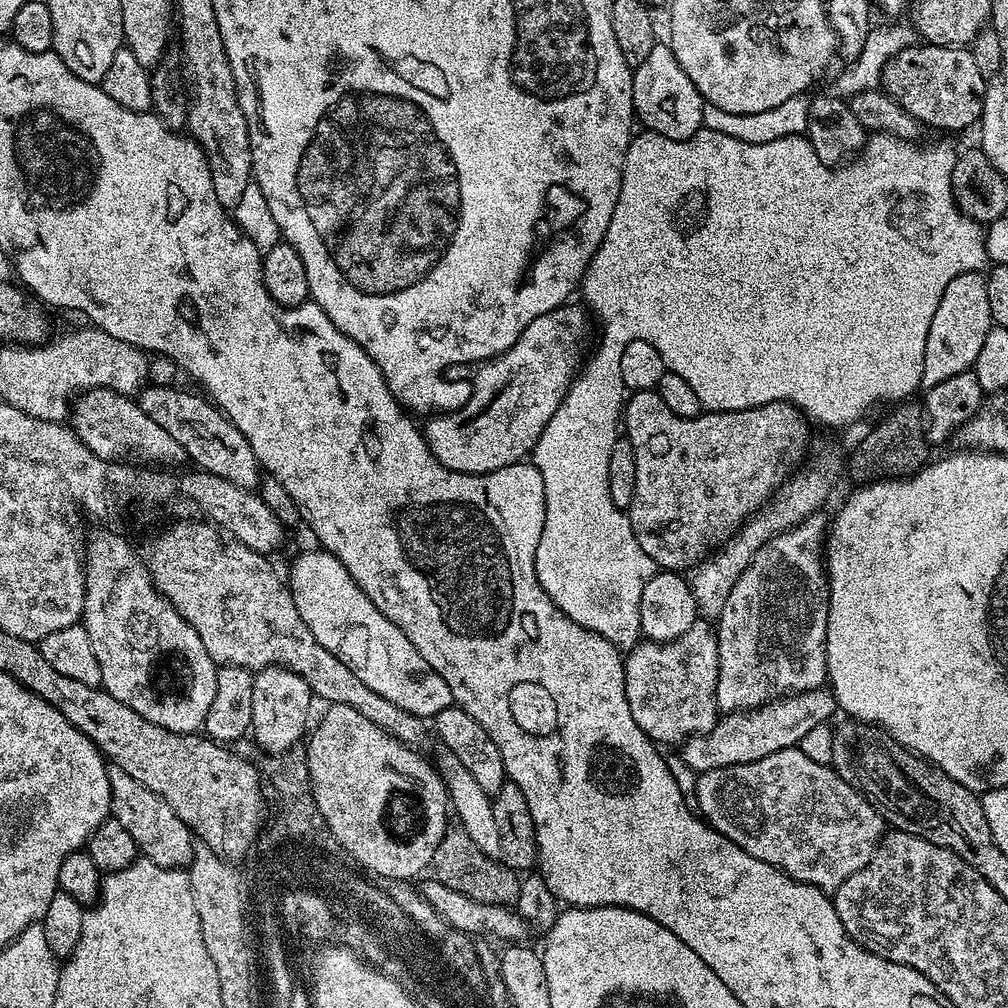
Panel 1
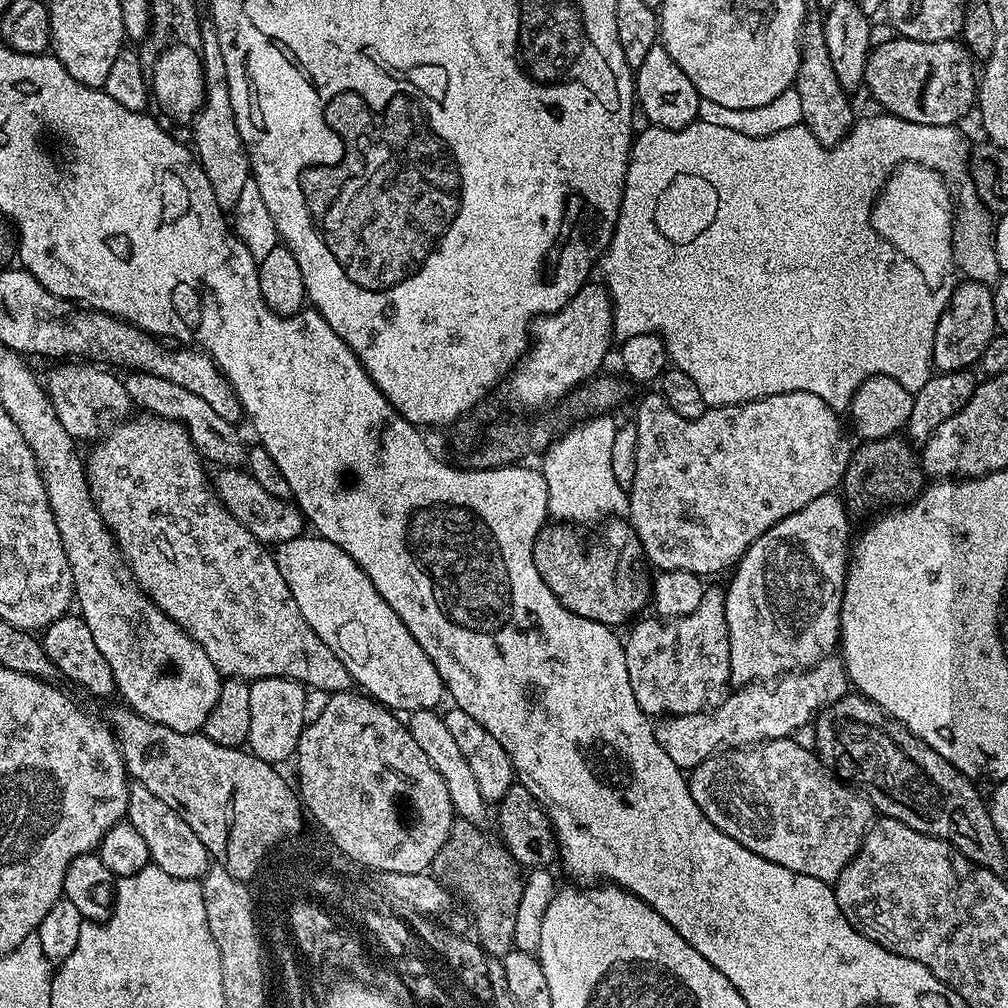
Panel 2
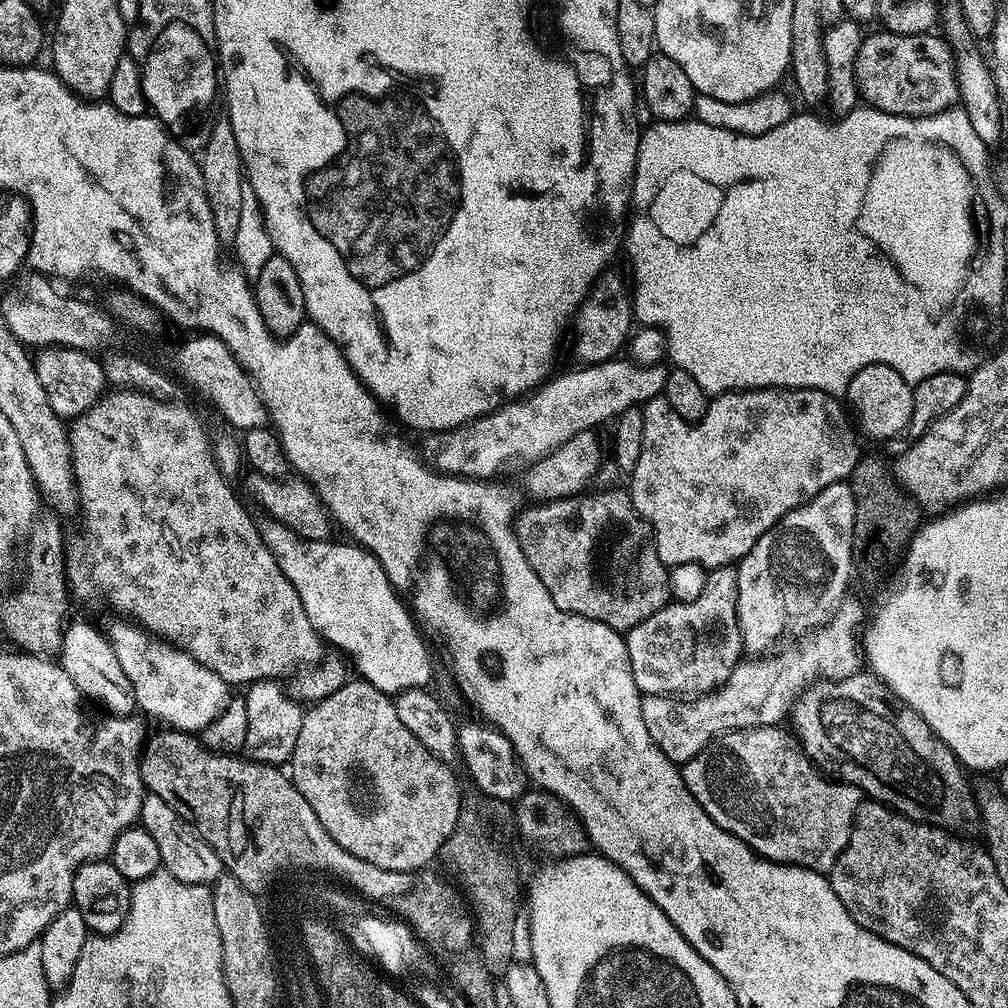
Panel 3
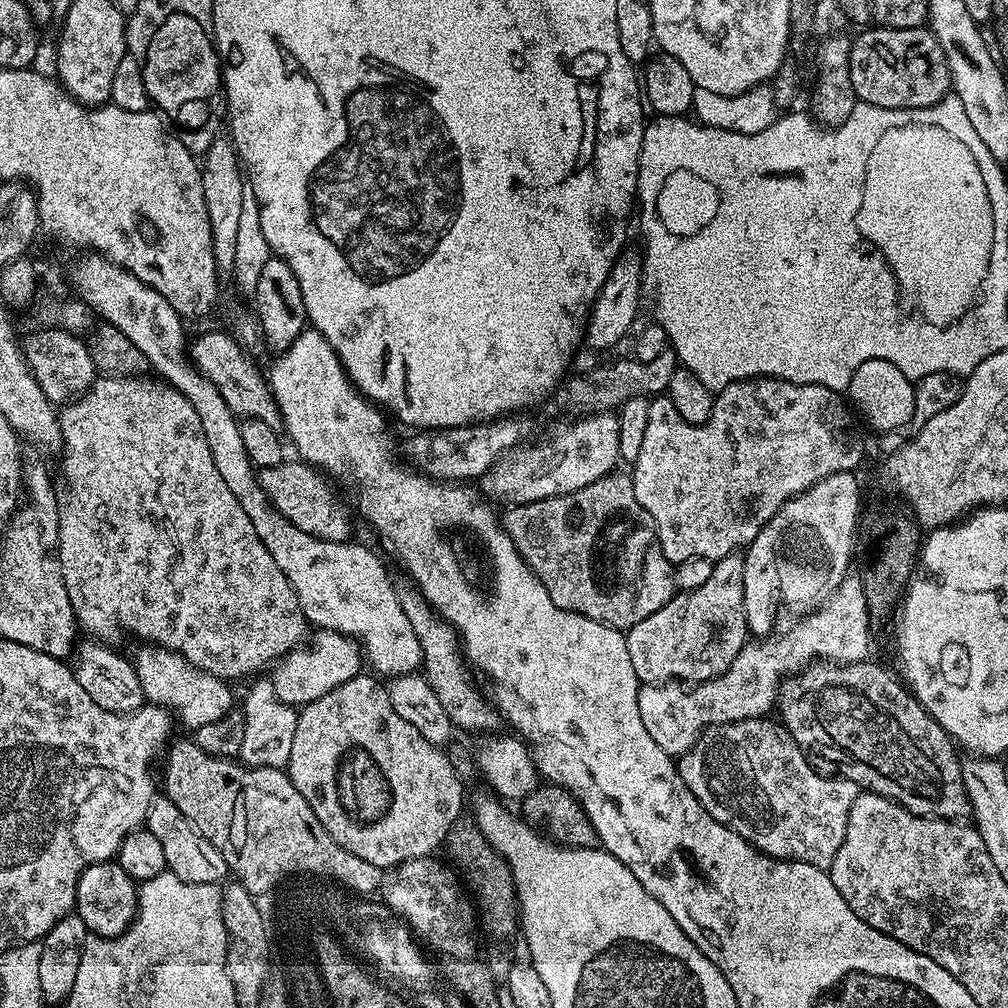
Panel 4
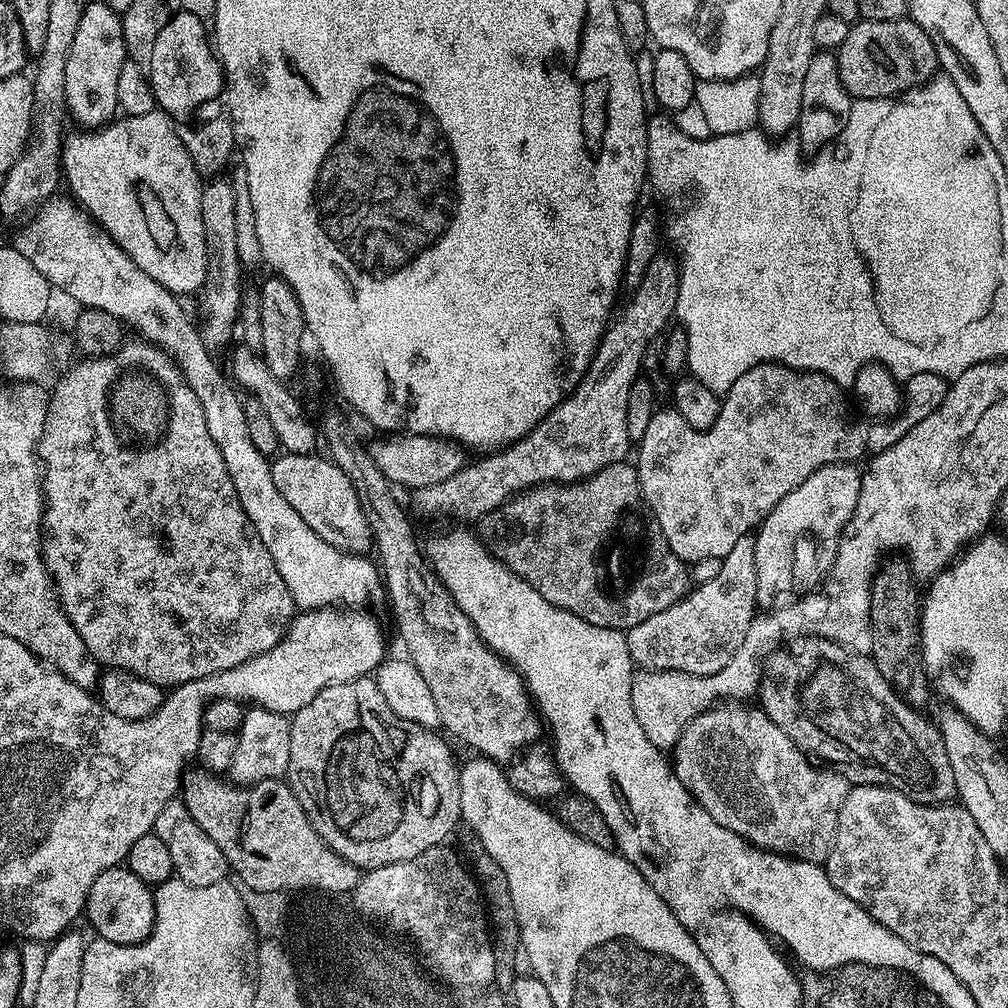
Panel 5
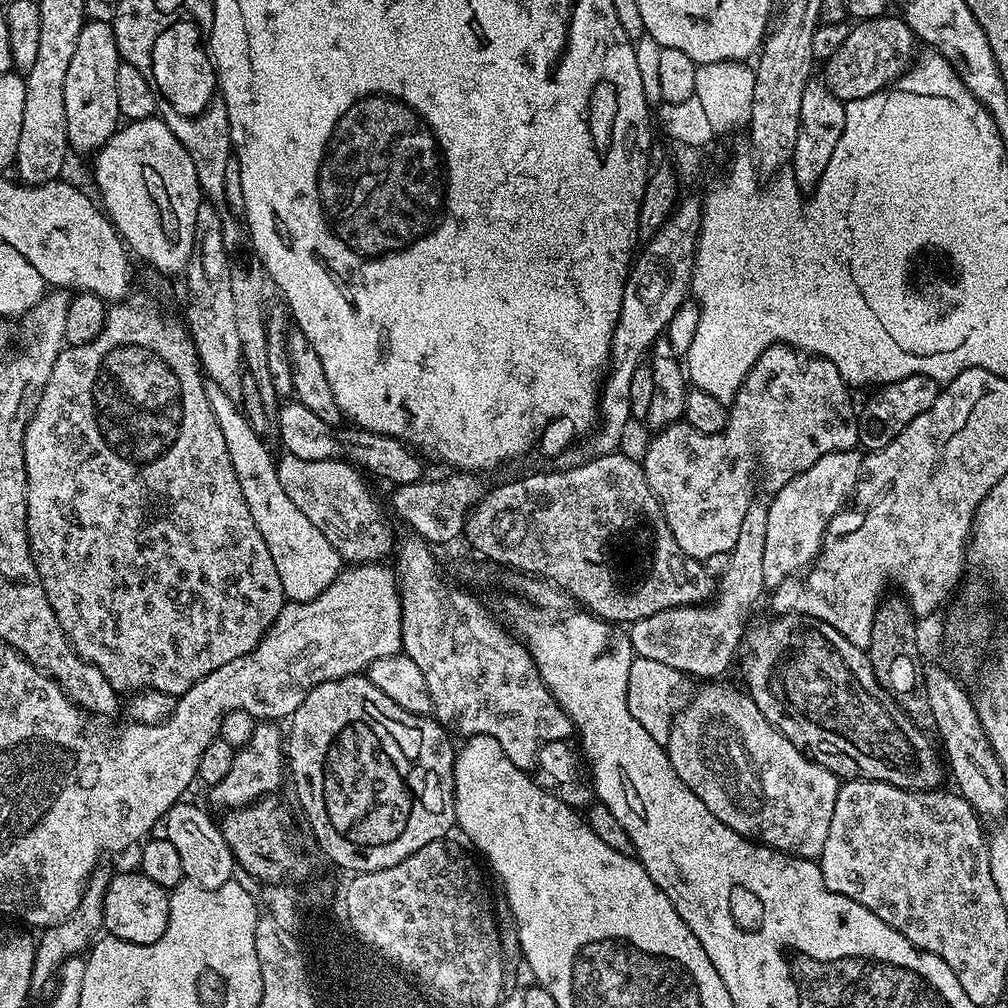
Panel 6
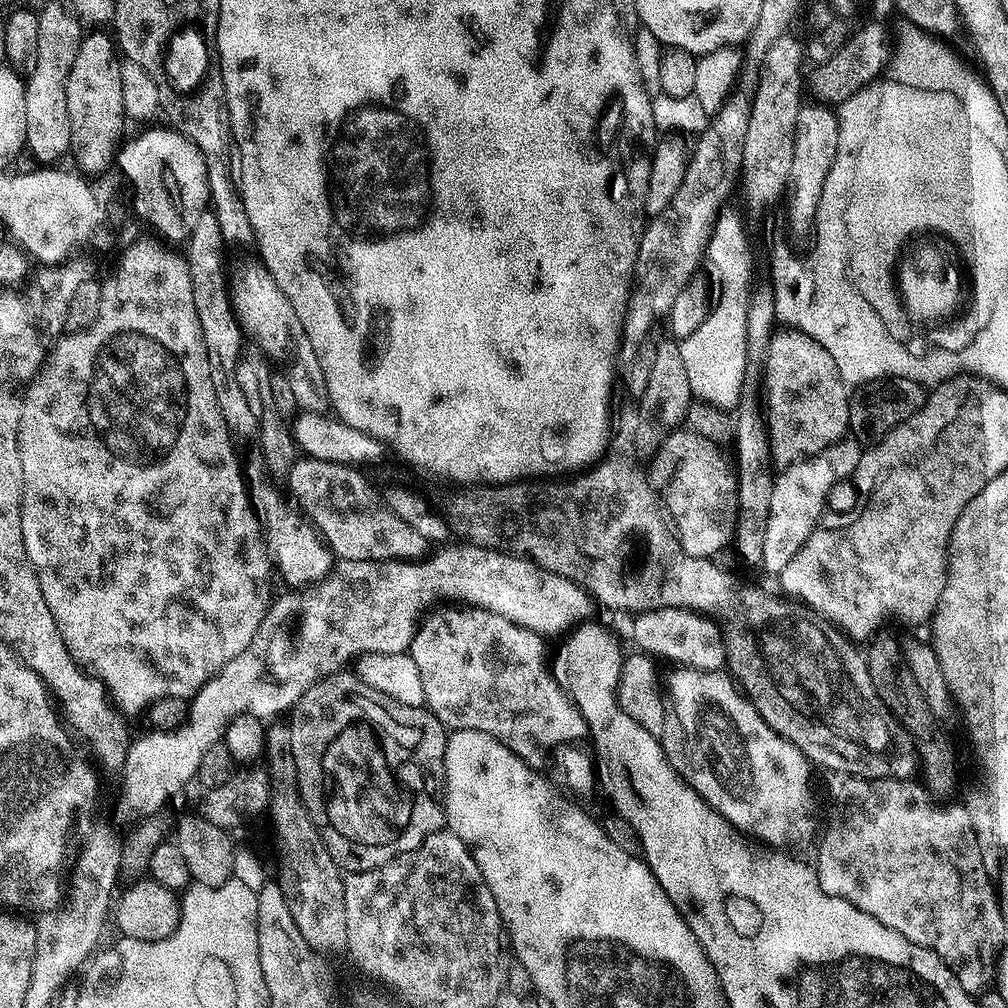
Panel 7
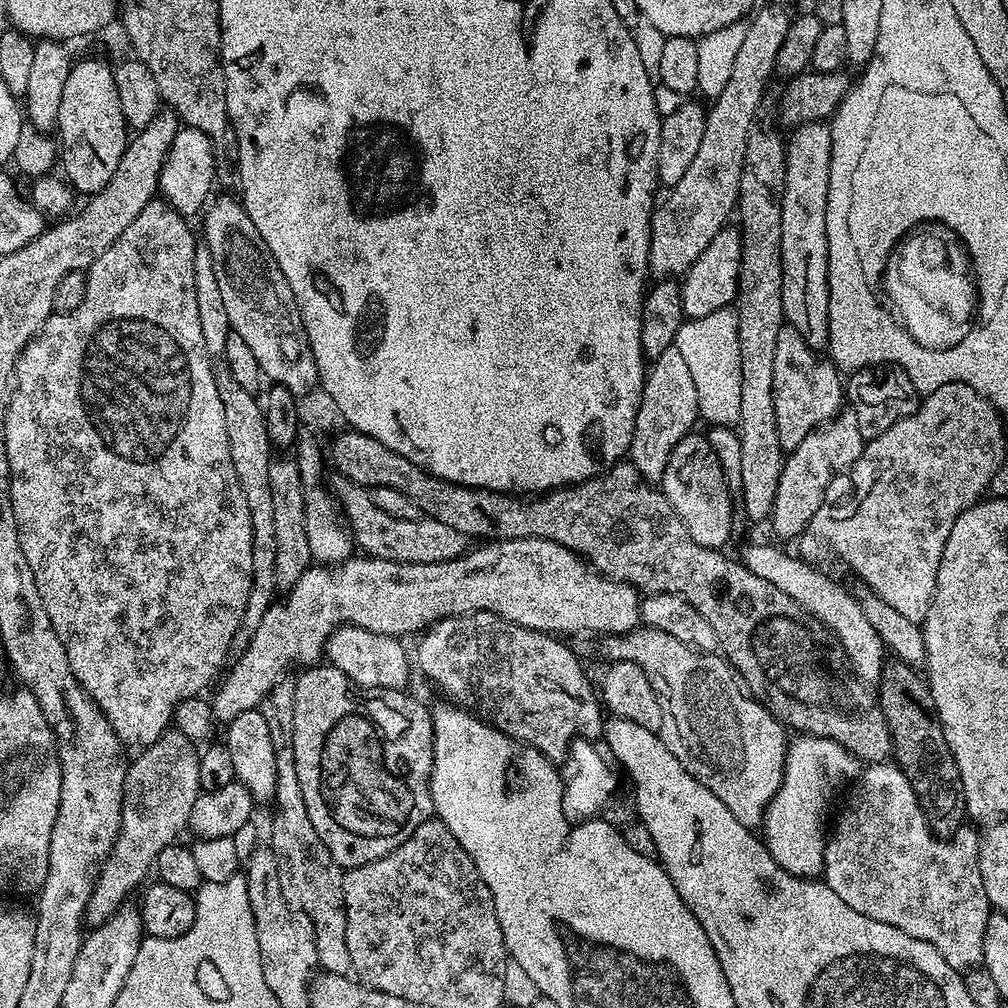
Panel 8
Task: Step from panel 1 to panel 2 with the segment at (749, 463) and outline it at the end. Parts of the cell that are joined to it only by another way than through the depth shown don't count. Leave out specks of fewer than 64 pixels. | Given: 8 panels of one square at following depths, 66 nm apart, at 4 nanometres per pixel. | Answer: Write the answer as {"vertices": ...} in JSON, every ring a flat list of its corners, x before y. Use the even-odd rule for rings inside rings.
{"vertices":[[654,390,649,396,642,397,640,405,636,408,636,417,634,417,638,430,638,458,636,459,638,470,634,473,634,482,627,493,626,516,630,521,630,527,634,529,640,540,640,547,647,563,649,565,652,563,654,569,661,572,690,571,701,578,708,578,715,572,726,571,725,573,727,573,729,569,739,564,749,546,759,536,766,534,766,530,770,530,770,526,774,526,778,522,782,522,782,518,802,510,802,506,814,502,814,498,829,495,833,490,841,487,846,474,846,466,852,457,854,444,853,441,848,441,848,436,844,433,844,424,840,419,842,419,841,413,826,406,826,402,822,402,822,398,809,392,787,392,786,394,761,396,760,399,751,400,745,404,727,404,721,408,708,408,707,412,697,420,679,417,659,391]]}

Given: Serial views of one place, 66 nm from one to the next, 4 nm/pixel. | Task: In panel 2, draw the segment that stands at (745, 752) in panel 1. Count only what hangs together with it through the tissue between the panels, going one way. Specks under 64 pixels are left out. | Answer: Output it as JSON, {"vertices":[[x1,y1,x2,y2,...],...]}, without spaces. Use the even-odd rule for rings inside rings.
{"vertices":[[831,659,820,660,811,670,785,674,771,686,753,682,737,687,736,693,733,691,725,695,711,710,661,719,654,731,662,750,670,754,670,759,681,770,691,770,721,749,746,748,763,744,765,740,791,737,799,728,804,728,807,724,809,727,824,709,849,695,848,674,844,671,843,663,836,661,835,664]]}

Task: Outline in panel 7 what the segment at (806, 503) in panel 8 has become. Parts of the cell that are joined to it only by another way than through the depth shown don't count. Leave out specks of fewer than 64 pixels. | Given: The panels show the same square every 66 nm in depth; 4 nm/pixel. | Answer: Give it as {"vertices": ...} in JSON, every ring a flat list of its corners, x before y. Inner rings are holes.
{"vertices":[[845,438,829,445,820,452,796,460,783,469,773,482,770,516,766,524,764,541,762,542,761,561,763,566,773,568,778,574,798,554,798,550,808,539,813,530,821,523,820,515,824,512,824,503,832,492,832,487,839,480,853,475,860,461,861,441]]}

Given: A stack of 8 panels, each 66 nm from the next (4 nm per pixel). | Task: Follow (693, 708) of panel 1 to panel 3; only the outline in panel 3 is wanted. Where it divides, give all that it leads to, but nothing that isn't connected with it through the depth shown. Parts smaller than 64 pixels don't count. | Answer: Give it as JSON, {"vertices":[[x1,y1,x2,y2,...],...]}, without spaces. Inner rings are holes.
{"vertices":[[726,568,711,569,707,573,705,589,694,601,669,602,662,610,650,614,650,618,638,622,638,626,629,630,626,639,630,654,630,670,641,694,695,698,706,696,727,682,733,668,742,660,740,627,736,617,736,591,734,591,734,586,738,586,738,582,726,582,733,579,730,576,736,574,726,574]]}

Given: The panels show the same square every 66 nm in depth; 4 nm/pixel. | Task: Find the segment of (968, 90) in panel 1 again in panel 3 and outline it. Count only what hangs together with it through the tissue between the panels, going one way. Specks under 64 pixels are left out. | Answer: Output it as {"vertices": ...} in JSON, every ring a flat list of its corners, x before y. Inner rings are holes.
{"vertices":[[879,30,871,36,865,35,862,46,858,50,858,58,856,59,856,87,859,95,862,97,865,105,882,110,886,114,894,114,895,116,933,116,939,112,944,112,948,108,957,107,960,98,960,83,956,80,956,57,952,47,948,45,947,39,943,35,937,34,896,34]]}

